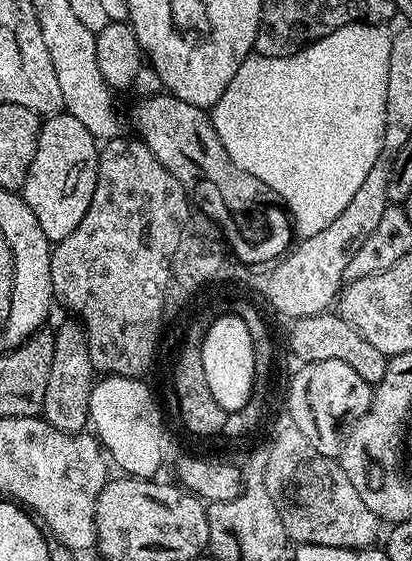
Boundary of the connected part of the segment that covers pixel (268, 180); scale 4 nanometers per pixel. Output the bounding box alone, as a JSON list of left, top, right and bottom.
[211,22,392,239]

